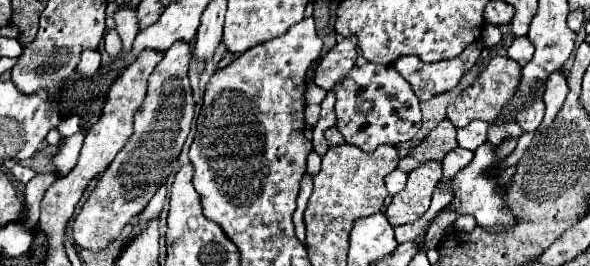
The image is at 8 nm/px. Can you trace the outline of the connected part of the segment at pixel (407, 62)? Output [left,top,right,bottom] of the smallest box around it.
[392,41,482,101]

